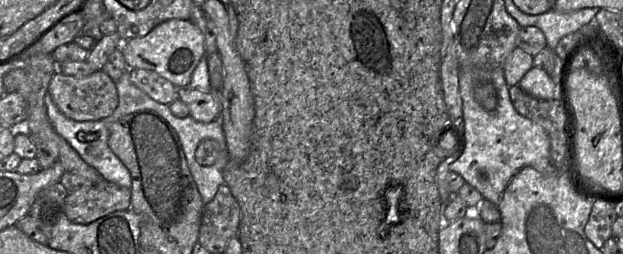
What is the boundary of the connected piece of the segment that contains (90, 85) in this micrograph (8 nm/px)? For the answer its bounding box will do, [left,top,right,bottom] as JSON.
[48,71,118,121]

